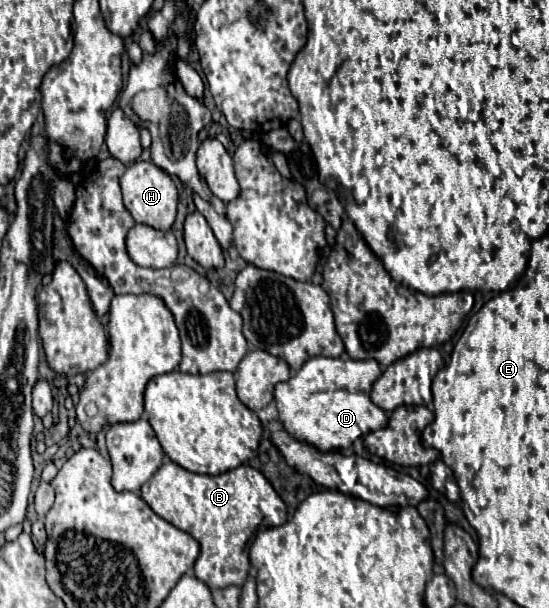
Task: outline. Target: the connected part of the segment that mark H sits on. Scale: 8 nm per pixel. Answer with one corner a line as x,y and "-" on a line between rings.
134,162
120,178
122,186
122,196
124,196
124,206
132,214
132,218
138,224
152,226
156,230
170,230
176,218
176,204
178,204
178,192
172,182
172,178
156,168
152,162

